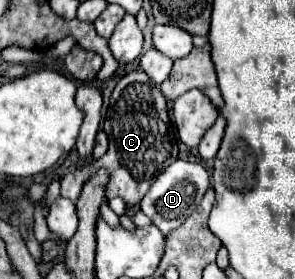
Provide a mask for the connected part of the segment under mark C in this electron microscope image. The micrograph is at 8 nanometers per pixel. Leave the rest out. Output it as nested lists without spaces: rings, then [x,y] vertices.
[[[133,70],[125,74],[109,100],[107,116],[103,122],[103,130],[109,136],[109,150],[103,158],[87,162],[81,170],[75,170],[73,174],[67,174],[61,178],[61,196],[71,198],[73,202],[79,198],[81,188],[85,180],[95,174],[101,166],[111,172],[111,180],[107,184],[107,198],[123,198],[125,206],[137,206],[145,192],[151,188],[159,172],[163,172],[171,162],[179,158],[177,140],[169,132],[169,112],[167,112],[167,100],[163,98],[159,86],[155,86],[147,74],[141,70]]]

